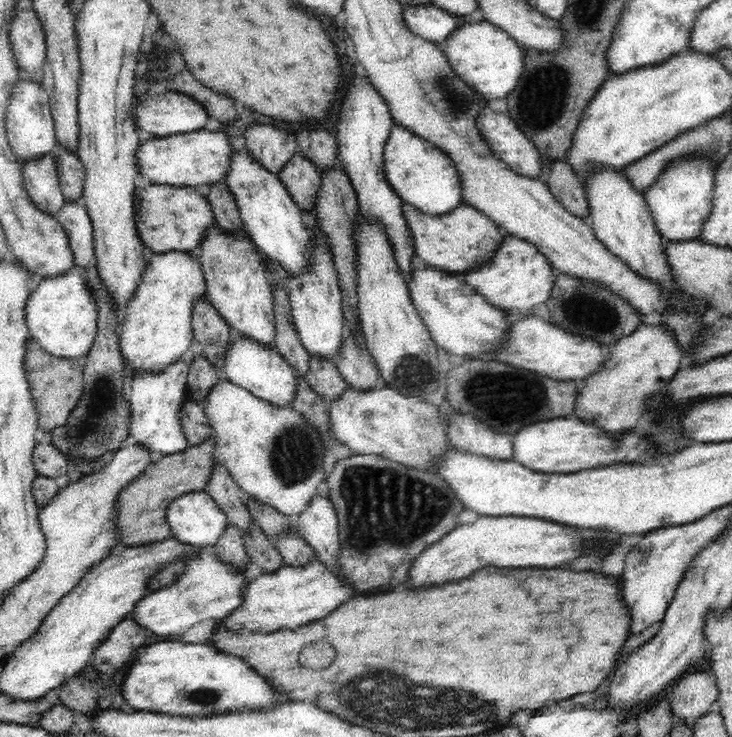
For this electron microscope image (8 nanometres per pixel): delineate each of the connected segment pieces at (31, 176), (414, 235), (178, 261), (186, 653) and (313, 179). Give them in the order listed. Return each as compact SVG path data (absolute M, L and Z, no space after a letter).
M50 153L23 166L23 181L34 208L54 216L65 202L55 156Z
M403 203L402 212L408 230L411 231L411 244L414 254L418 255L427 266L444 273L466 275L475 267L482 266L492 258L498 246L502 244L498 224L468 204L460 204L450 210L448 214L424 214L410 204Z
M188 251L152 255L121 317L120 352L136 366L132 372L160 374L182 358L194 340L192 306L205 294L206 281L198 257L190 257Z
M156 642L148 648L142 648L133 661L134 664L125 672L126 678L121 690L124 701L128 702L132 709L190 718L236 711L262 711L263 708L274 707L277 702L274 689L268 681L246 664L246 661L204 644Z
M297 152L278 174L282 184L302 210L315 210L315 199L322 184L322 175L317 168L310 159Z

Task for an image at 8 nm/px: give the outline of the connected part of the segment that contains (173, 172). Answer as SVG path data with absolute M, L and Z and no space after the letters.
M187 131L182 134L158 136L139 143L135 154L138 173L148 176L151 184L168 186L200 186L214 182L225 182L226 168L231 162L232 144L223 131Z

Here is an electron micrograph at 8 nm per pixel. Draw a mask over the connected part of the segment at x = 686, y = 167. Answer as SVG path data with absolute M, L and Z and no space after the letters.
M684 158L678 162L670 162L670 166L661 172L657 181L645 190L643 195L646 205L665 244L689 241L699 236L713 208L716 169L715 162L699 158Z

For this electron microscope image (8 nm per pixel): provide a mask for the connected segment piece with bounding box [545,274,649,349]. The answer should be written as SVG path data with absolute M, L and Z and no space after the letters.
M567 274L556 275L552 294L545 303L550 310L551 322L572 334L592 339L608 349L619 338L630 336L640 323L649 321L644 314L638 314L623 296L614 294L603 284L595 280L588 282L581 278L572 278Z

